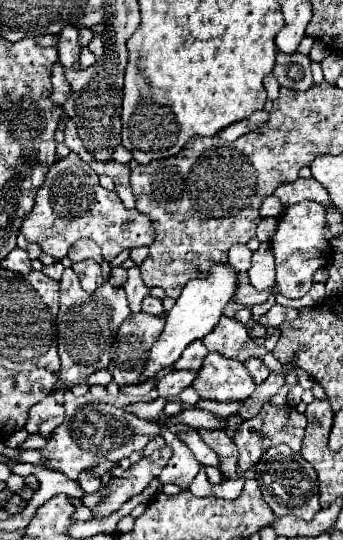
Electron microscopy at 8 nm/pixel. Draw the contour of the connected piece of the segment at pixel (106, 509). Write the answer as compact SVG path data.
M166 445L162 449L156 449L152 455L140 459L138 463L132 463L120 477L112 477L106 485L106 497L92 509L92 519L104 519L112 515L128 499L140 495L142 489L146 489L148 483L160 475L170 457L172 449Z

